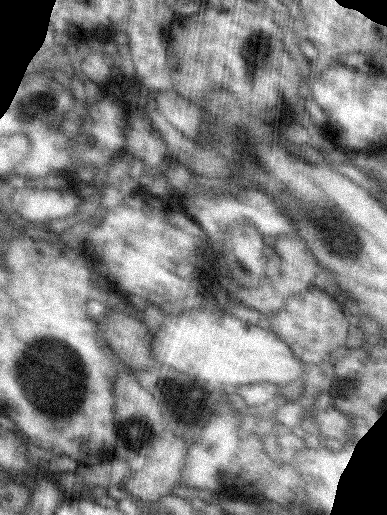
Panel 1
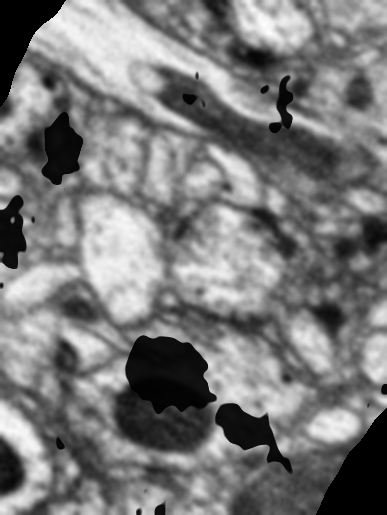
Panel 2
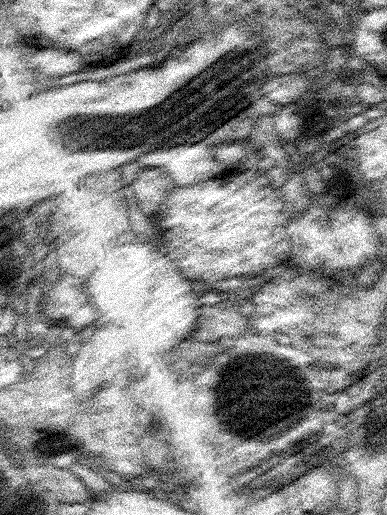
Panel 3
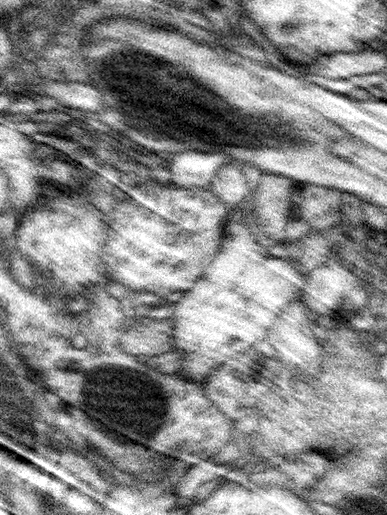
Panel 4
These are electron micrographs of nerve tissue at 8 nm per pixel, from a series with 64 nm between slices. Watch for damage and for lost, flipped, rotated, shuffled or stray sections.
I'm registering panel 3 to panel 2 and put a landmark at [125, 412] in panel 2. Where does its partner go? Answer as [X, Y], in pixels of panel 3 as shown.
[232, 417]

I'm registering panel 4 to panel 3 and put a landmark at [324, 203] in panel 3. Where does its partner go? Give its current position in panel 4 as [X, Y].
[70, 209]

